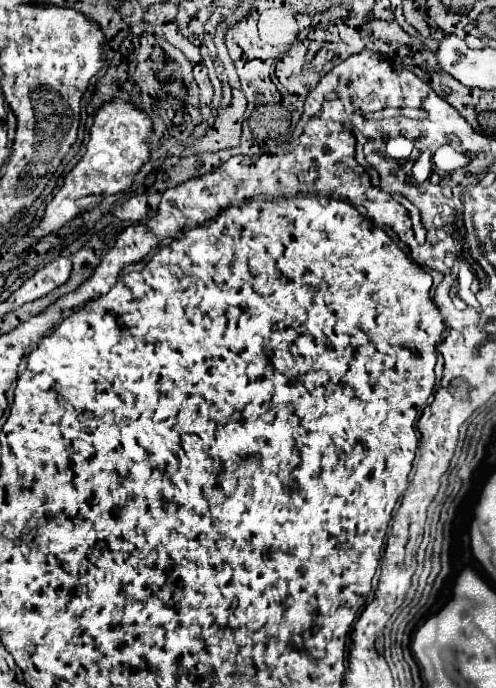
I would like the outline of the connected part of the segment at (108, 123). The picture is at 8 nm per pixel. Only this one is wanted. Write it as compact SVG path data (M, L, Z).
M115 98L113 102L99 108L95 112L95 124L91 128L91 138L87 142L85 156L65 176L63 186L59 188L55 198L47 204L45 218L41 220L39 228L31 230L25 240L19 240L15 244L15 252L23 252L31 244L35 244L35 240L43 238L49 232L59 230L71 218L75 218L81 212L85 212L87 208L91 208L97 198L129 190L129 186L133 184L133 176L149 160L151 146L147 144L147 138L151 134L151 126L153 124L151 124L149 116L143 110L139 110L133 104L127 104L127 102L119 100L119 98Z

